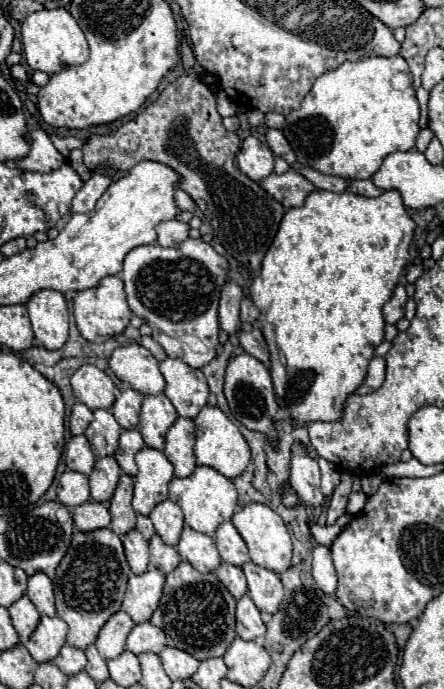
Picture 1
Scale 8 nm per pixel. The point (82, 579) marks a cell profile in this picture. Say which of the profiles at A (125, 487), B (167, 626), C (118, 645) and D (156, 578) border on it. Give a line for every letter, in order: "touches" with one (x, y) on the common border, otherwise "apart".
A: touches (114, 532)
B: apart
C: touches (104, 624)
D: touches (124, 592)

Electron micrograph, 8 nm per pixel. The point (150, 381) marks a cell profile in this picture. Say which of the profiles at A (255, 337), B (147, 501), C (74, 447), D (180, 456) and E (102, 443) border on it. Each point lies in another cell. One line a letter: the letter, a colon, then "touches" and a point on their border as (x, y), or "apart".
A: apart
B: apart
C: apart
D: apart
E: apart

